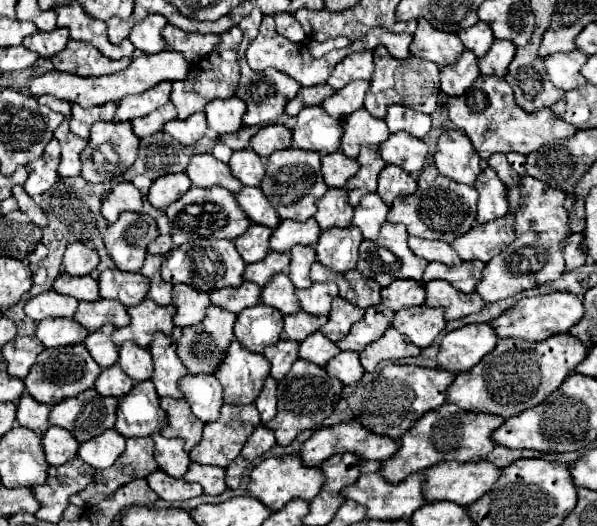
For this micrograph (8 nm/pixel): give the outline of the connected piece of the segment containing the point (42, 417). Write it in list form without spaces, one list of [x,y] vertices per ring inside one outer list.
[[[24,393],[20,403],[18,403],[18,415],[16,421],[32,431],[36,431],[38,435],[42,435],[50,423],[48,423],[48,415],[50,415],[50,407],[44,407],[42,403],[36,403],[32,399],[32,395]]]

